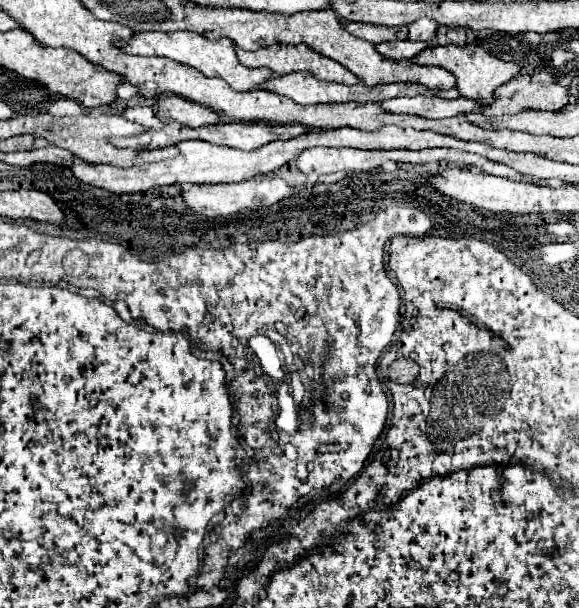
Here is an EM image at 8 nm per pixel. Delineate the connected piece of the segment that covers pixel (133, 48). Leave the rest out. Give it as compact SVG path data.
M142 32L142 34L136 34L130 44L122 44L122 48L128 54L164 56L164 58L170 58L174 62L192 66L192 68L200 70L204 76L216 76L216 78L226 80L238 92L254 90L274 76L274 72L270 68L246 68L246 66L242 66L236 58L236 52L234 52L230 40L226 40L226 38L208 40L206 36L196 34L196 32L170 32L170 34L168 32L164 32L164 34L162 32Z

